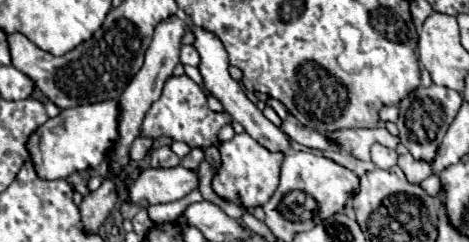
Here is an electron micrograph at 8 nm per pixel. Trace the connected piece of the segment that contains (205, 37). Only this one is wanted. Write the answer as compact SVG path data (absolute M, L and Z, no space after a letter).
M190 27L190 31L194 31L194 35L196 35L194 47L198 49L200 59L202 59L198 69L200 69L202 77L204 77L206 89L208 89L214 97L218 97L218 101L224 105L224 111L228 111L228 113L232 115L232 119L238 121L252 139L256 139L256 141L258 141L262 147L266 147L268 151L286 153L286 151L290 149L288 137L280 131L280 127L276 127L274 123L270 123L270 121L262 115L262 111L246 97L246 93L242 91L240 83L230 77L230 73L228 73L228 55L226 55L226 49L224 49L222 41L218 41L218 37L214 37L212 33L206 33L204 29L198 29L198 27Z

